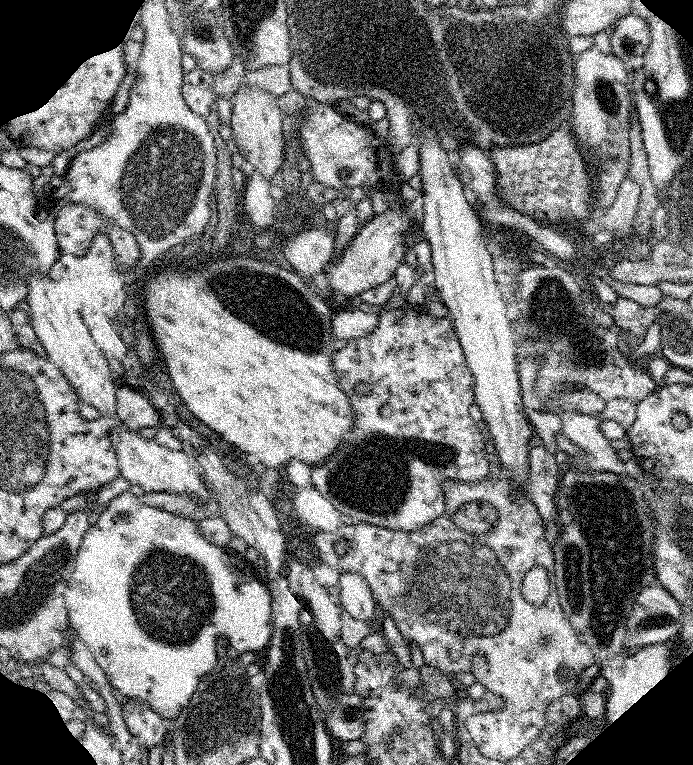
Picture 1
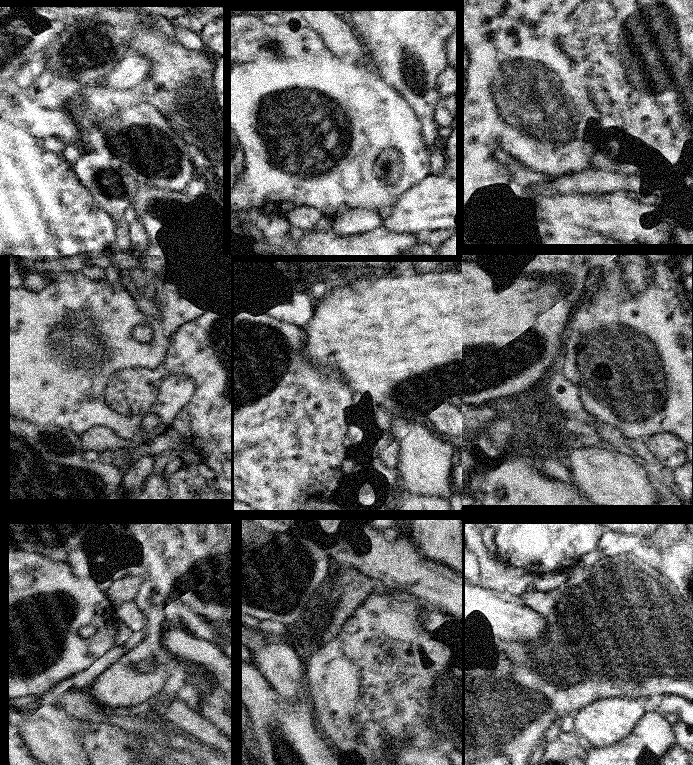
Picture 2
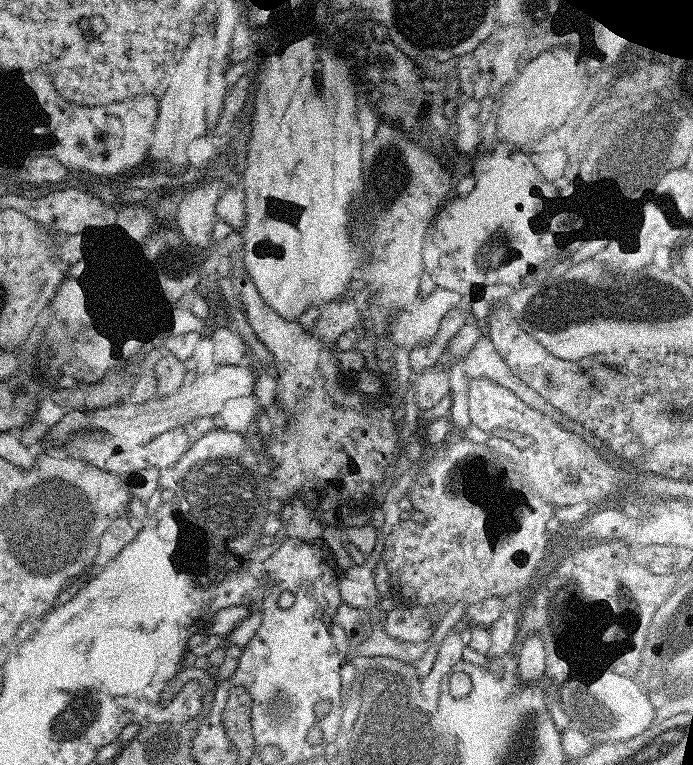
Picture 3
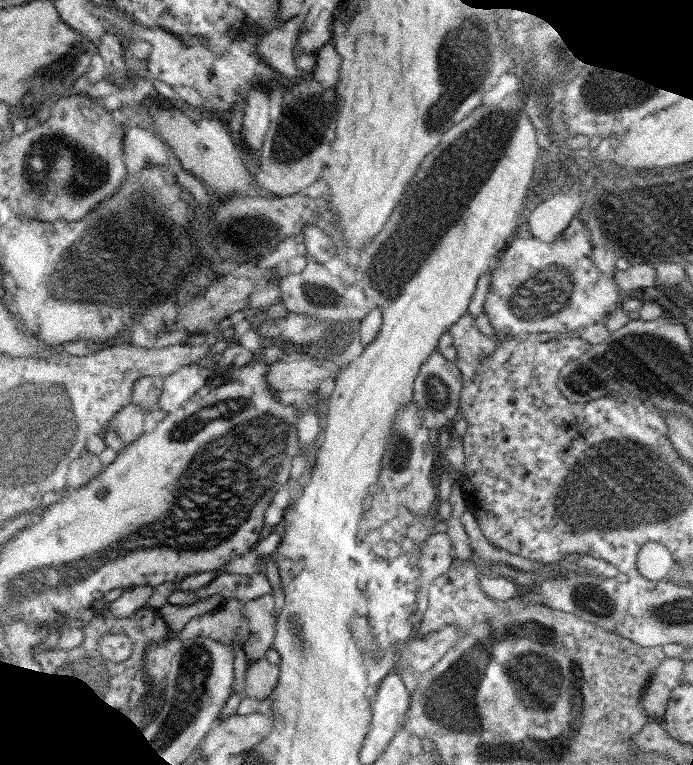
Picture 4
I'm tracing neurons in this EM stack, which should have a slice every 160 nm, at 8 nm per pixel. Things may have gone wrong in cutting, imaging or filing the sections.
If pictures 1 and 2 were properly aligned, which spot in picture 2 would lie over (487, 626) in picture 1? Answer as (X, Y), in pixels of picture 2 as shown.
(46, 325)

